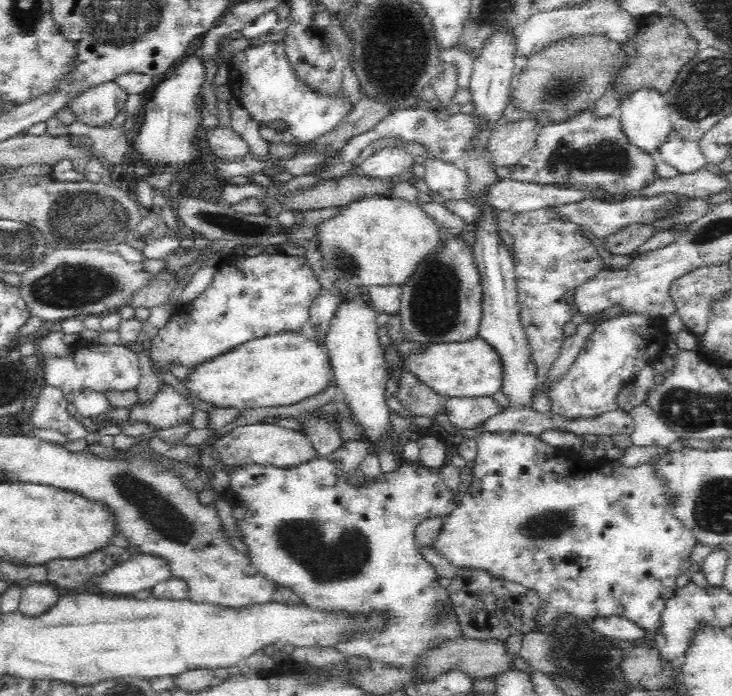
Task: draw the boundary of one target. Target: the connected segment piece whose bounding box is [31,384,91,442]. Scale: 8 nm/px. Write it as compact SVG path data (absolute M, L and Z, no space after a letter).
M46 384L36 397L32 423L36 428L53 428L58 430L68 442L82 440L90 434L86 423L81 423L77 416L70 416L67 410L69 402L60 388Z

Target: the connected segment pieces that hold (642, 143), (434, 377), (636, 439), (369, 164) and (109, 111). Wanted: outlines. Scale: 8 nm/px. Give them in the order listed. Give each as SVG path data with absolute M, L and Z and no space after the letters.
M638 90L620 102L620 124L628 142L646 156L659 155L658 148L672 132L670 107L659 92Z
M480 337L472 338L464 342L428 344L424 348L419 348L402 359L402 367L406 365L412 373L418 375L418 379L430 385L434 391L447 397L478 398L493 396L502 388L504 382L504 363L499 352L494 349L486 340Z
M642 404L628 414L635 423L634 432L630 435L632 446L638 446L638 448L648 448L648 446L666 448L666 446L670 446L672 442L678 440L678 435L662 424L650 407Z
M404 147L378 148L360 164L361 174L372 178L404 178L414 164L414 156Z
M115 83L94 88L68 104L76 120L92 126L110 122L124 110L128 94Z

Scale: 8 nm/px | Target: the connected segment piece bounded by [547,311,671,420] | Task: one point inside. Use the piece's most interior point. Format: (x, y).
(619, 347)

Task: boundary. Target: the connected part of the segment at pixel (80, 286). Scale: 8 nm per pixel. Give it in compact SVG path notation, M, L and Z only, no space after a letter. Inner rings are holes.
M54 249L42 260L36 259L32 266L22 272L18 280L18 290L26 302L32 316L43 322L62 321L68 318L101 315L113 312L126 305L132 294L152 280L152 272L147 272L143 262L129 263L118 251L102 249Z

